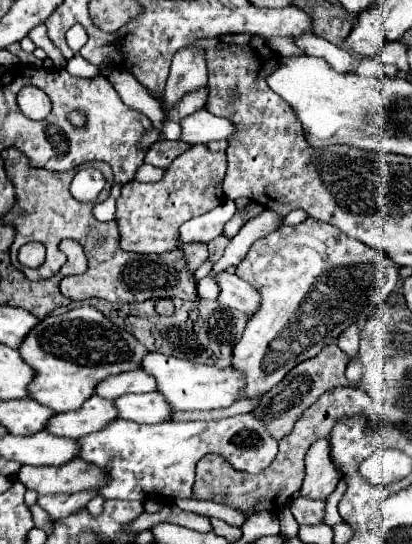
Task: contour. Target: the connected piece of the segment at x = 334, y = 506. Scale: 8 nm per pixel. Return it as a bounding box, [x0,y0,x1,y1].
[324,479,346,527]

